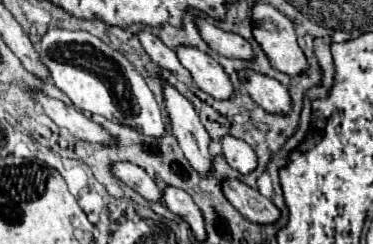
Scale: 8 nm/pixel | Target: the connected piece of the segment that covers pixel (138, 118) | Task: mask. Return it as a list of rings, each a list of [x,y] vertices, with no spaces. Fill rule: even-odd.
[[[49,28],[41,36],[37,52],[41,64],[49,70],[53,84],[65,92],[79,110],[105,116],[107,120],[131,126],[149,136],[163,134],[165,126],[153,92],[121,52],[111,50],[89,32],[73,32],[65,28]]]

